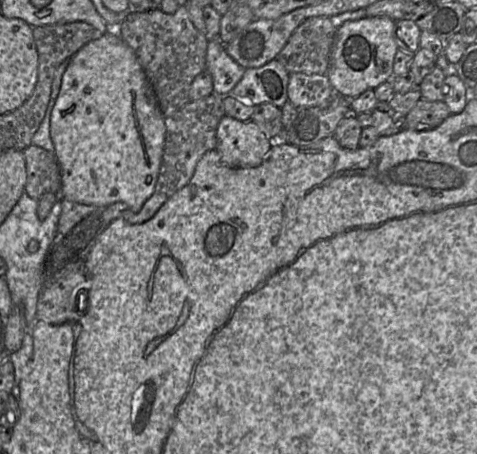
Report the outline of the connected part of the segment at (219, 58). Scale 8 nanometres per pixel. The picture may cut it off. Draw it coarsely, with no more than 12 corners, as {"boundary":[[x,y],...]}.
{"boundary":[[218,38],[208,40],[205,71],[213,93],[230,95],[246,68]]}

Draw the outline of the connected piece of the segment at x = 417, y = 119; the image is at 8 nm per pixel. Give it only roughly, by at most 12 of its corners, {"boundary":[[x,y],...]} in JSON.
{"boundary":[[420,99],[406,115],[411,130],[438,127],[451,112],[444,101]]}

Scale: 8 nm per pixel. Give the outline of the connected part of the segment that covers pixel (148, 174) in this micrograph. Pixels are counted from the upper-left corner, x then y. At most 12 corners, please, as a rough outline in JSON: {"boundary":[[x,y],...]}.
{"boundary":[[117,31],[69,60],[60,198],[138,212],[166,126]]}

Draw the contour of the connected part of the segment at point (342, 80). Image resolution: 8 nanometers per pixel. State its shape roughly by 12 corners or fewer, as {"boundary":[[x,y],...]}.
{"boundary":[[346,21],[326,76],[354,99],[393,78],[396,21]]}

